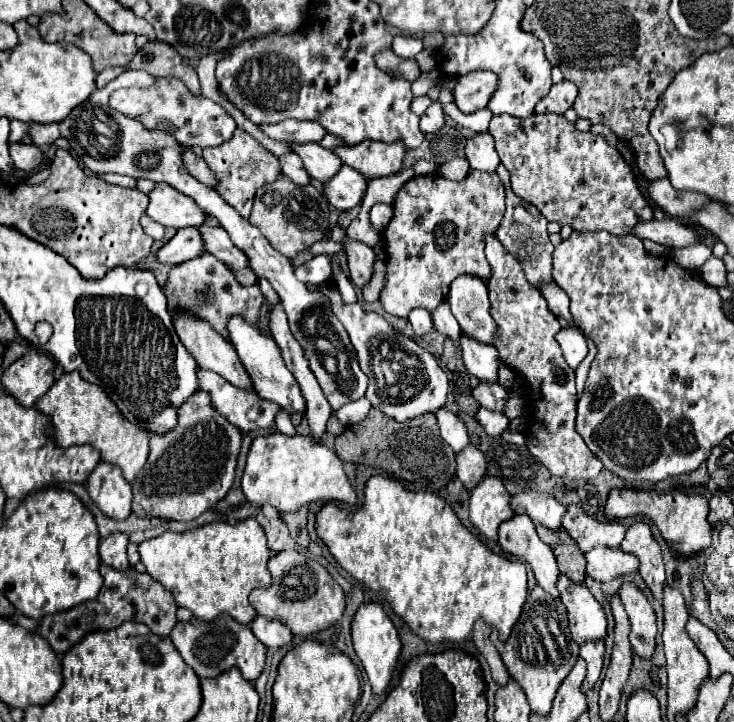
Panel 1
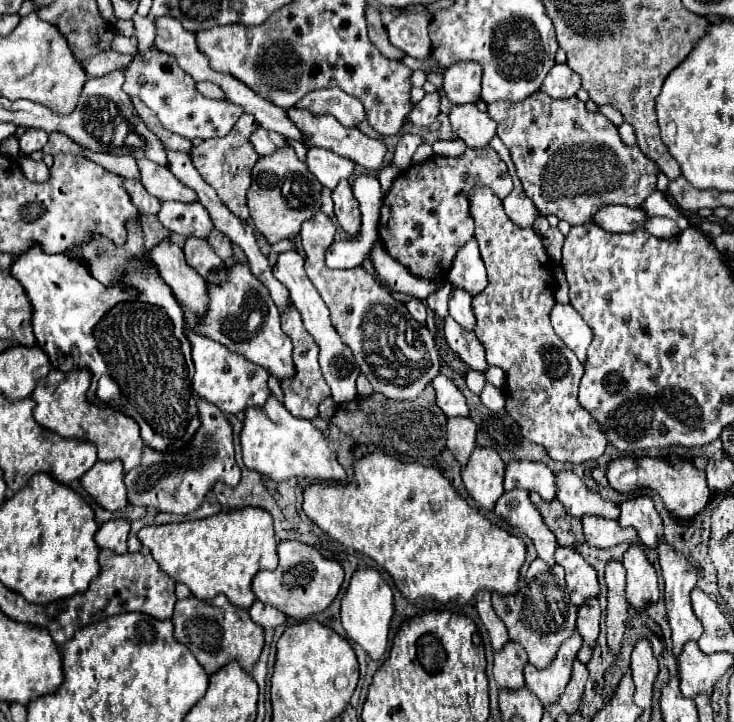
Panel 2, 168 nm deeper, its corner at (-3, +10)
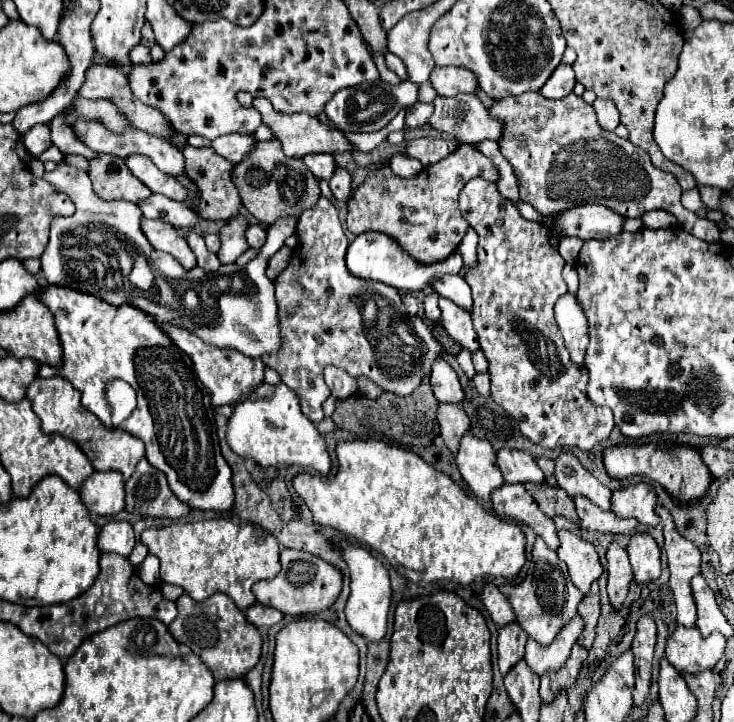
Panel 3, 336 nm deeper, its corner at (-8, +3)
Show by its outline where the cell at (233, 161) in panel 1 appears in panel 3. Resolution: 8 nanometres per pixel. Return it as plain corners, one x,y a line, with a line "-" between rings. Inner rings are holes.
186,145
182,153
186,159
184,171
190,177
190,181
196,185
196,191
198,191
198,195
192,199
192,209
206,221
218,221
218,219
226,221
226,219
232,219
234,215
238,215
242,201
236,191
236,185
232,183
232,167
234,165
230,161
222,159
220,155
216,155
210,147
196,149
196,147

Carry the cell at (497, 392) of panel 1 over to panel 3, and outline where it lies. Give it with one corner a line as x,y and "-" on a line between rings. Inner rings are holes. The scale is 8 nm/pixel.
440,297
438,307
440,307
440,311
442,311
440,323
442,323
442,327
446,329
446,333
448,333
454,341
458,341
464,349
468,349
468,351
474,353
474,351
480,347
480,343
478,343
478,335
476,335
476,331
474,331
474,327
472,327
470,313
464,311
462,307
456,307
456,303
452,303
452,301
446,299
446,297

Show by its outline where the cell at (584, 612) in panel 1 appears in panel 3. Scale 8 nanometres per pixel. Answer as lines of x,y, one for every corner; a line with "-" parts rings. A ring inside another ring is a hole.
560,529
558,539
560,539
560,547
556,553
562,561
566,561
572,583
582,593
588,593
592,581
596,581
604,571
594,545
590,541
574,535
568,529

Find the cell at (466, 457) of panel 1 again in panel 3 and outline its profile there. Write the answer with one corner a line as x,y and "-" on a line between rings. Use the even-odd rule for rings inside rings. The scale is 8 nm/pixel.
438,403
438,423
440,423
440,435
442,435
448,451
456,455
460,437
466,435
470,429
468,415
456,403

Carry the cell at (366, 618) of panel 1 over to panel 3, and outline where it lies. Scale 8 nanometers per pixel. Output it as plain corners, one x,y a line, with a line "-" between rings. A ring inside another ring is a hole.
338,541
338,551
346,565
350,567
350,597
346,603
346,619
352,625
356,633
366,637
368,641
380,641
386,635
386,625
388,625
388,609
390,609
390,579
386,567
364,547
348,543
348,541

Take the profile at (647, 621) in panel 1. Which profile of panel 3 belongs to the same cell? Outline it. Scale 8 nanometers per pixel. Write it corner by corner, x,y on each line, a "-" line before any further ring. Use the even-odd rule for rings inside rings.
636,533
626,547
638,583
656,581
660,575
660,547
648,533

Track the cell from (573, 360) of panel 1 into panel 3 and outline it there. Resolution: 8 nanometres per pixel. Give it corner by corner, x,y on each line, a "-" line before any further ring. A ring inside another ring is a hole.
564,293
554,305
554,313
572,361
584,365
584,353
588,347
588,333
586,333
588,325
584,311
580,311
580,303
576,295

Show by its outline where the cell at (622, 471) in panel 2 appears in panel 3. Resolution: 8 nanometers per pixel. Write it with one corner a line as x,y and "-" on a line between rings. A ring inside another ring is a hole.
646,443
646,445
612,445
602,451
604,467
610,477
628,479
634,475
648,477
658,481
674,499
680,503
688,503
692,499
700,499
706,495
712,475
702,461
698,449
688,445
660,445
660,443

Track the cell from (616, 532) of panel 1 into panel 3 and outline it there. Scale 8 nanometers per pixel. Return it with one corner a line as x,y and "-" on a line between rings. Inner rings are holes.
560,451
560,455
554,459
554,465
556,465
554,475
556,475
558,487
562,487
570,497
582,495
594,501
600,509
606,509
606,511
612,509
612,503
610,503
612,491
606,485
602,485
590,471
586,471
572,451

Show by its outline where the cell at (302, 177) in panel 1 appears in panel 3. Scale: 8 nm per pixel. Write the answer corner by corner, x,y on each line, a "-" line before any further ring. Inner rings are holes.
230,133
230,135
224,135
224,137
214,139
210,147
212,147
220,157
224,157
224,159
228,159
228,161
232,161
232,163
238,163
240,159
244,159
244,155
246,155
248,151
252,151
254,143
256,143
256,139
252,139
250,135

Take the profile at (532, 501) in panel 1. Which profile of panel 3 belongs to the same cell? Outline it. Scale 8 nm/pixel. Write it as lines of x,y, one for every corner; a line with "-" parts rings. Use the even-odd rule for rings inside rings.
496,451
498,467
504,475
506,483
542,483
544,473
536,465
534,457
526,451

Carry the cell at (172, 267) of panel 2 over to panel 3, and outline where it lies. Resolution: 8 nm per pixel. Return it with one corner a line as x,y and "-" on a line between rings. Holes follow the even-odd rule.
142,217
140,225
142,225
142,231
148,237
152,247
156,247
156,249
160,249
164,253
170,253
186,269
196,267
196,257
194,257
192,249
188,247
186,239
170,223
164,223
162,219
144,219

